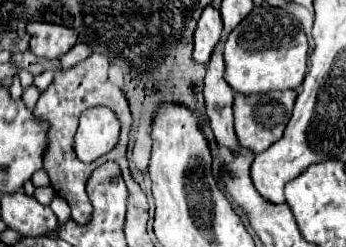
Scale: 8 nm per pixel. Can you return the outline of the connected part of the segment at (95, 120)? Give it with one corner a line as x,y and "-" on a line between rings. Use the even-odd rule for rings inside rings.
107,107
87,109
81,115
81,123
73,139
73,151
79,161
93,163
115,147
117,137
119,121

